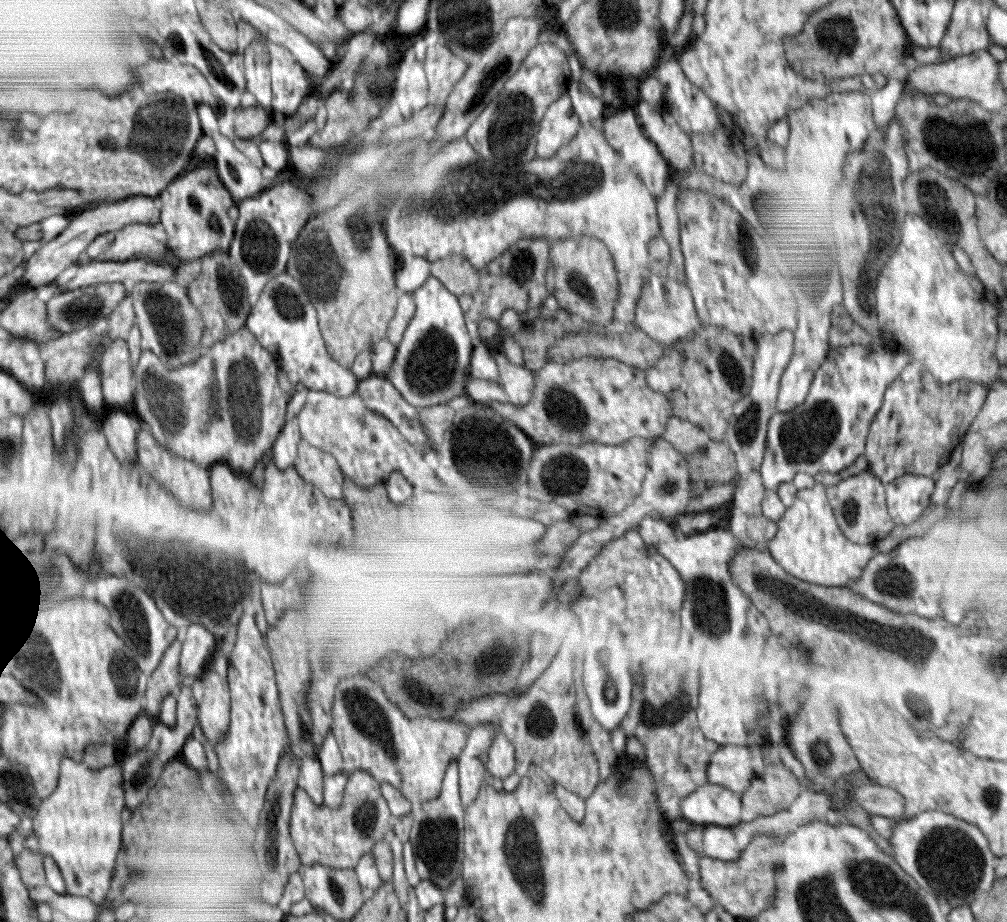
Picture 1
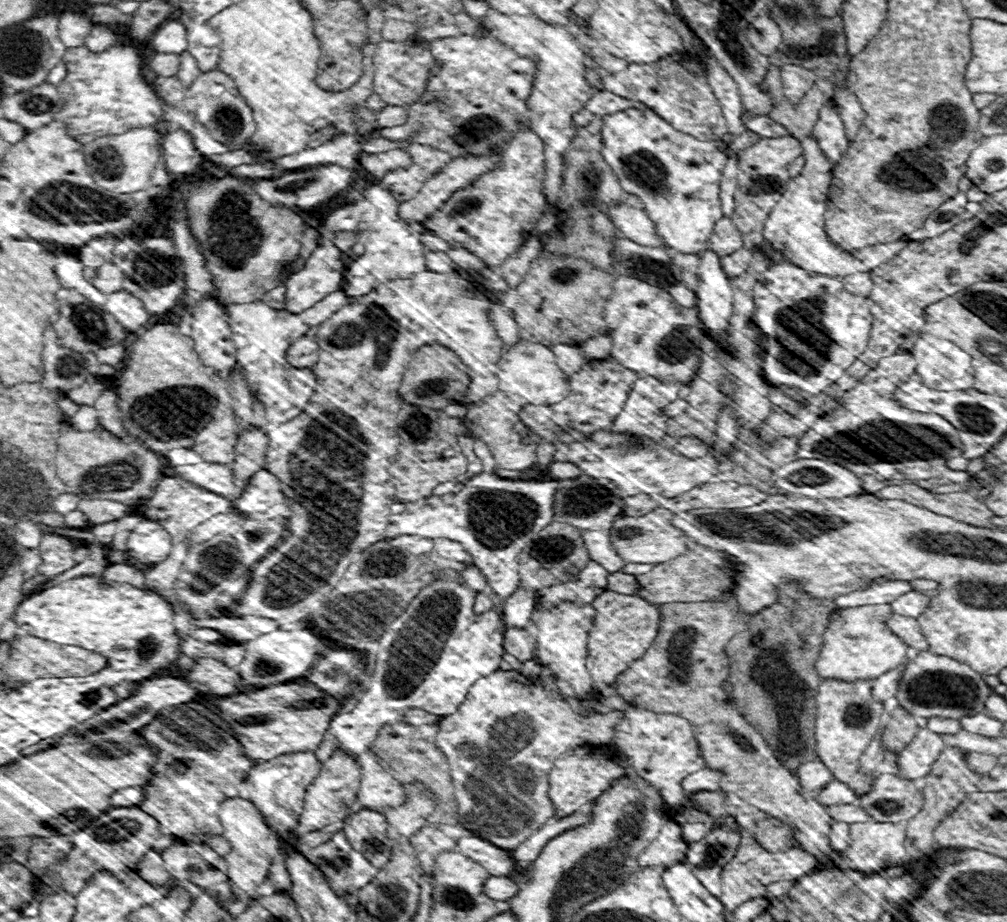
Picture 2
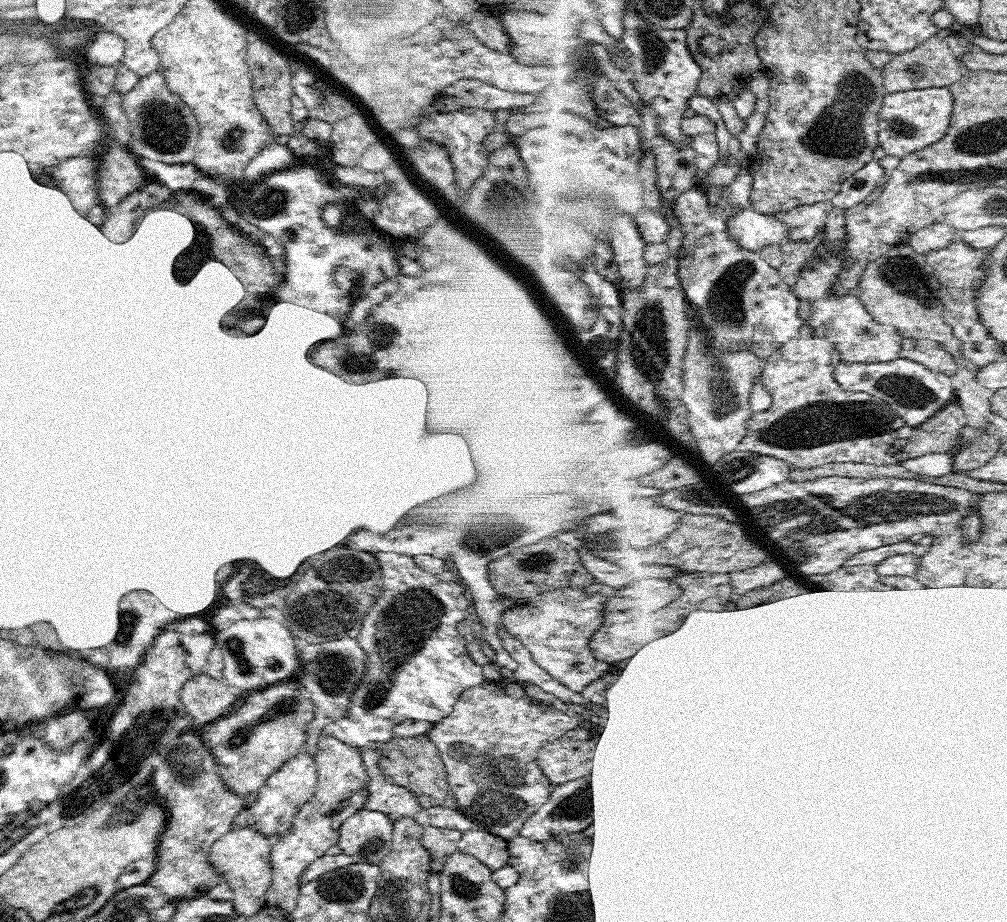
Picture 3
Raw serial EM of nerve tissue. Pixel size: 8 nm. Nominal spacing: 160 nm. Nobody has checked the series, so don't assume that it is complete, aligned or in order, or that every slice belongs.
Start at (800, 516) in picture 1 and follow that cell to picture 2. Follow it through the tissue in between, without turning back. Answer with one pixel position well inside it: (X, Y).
(797, 224)

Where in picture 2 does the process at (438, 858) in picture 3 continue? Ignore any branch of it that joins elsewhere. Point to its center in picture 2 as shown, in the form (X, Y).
(428, 842)

